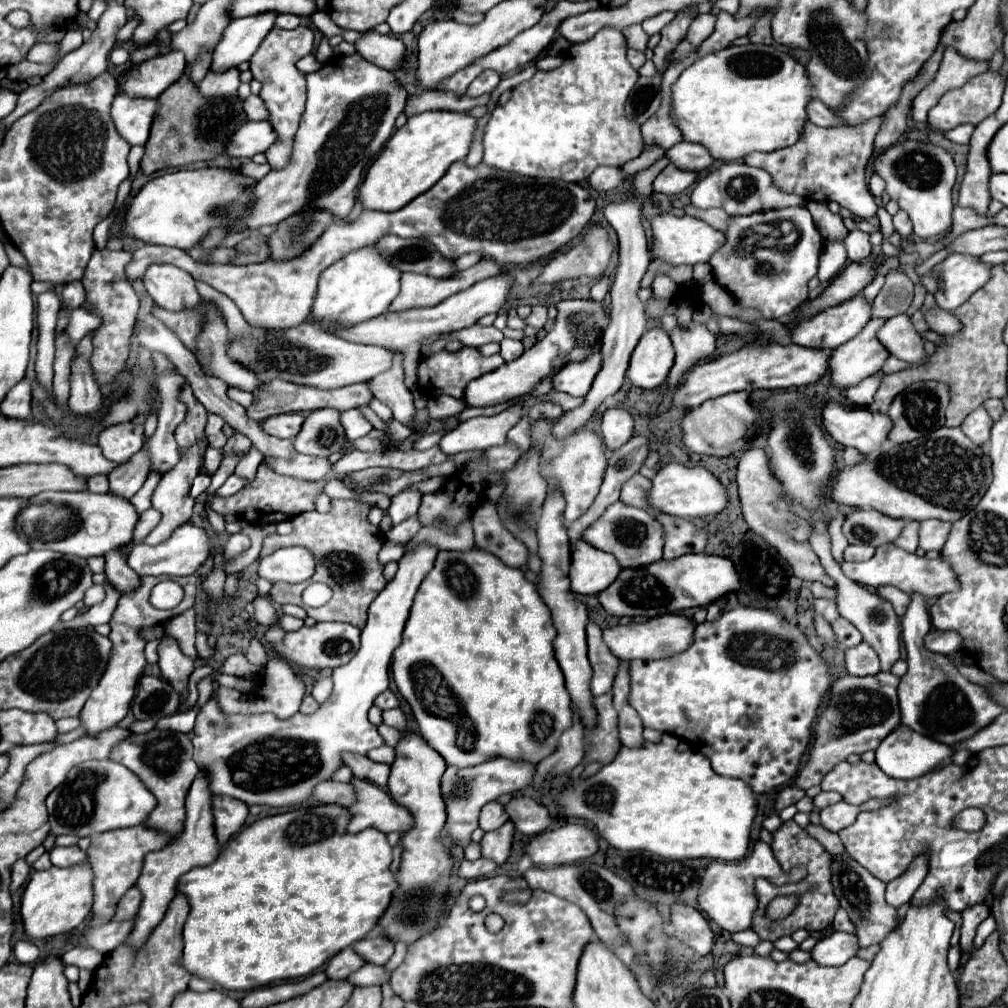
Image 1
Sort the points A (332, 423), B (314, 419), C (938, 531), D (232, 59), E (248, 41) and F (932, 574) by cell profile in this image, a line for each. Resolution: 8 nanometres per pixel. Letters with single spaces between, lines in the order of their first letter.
A B
C
D E
F

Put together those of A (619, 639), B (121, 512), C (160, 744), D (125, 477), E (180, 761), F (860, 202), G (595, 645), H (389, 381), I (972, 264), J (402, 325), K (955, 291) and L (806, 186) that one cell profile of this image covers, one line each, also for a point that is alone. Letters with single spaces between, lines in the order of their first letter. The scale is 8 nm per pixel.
A
B
C E
D
F L
G
H
I K
J

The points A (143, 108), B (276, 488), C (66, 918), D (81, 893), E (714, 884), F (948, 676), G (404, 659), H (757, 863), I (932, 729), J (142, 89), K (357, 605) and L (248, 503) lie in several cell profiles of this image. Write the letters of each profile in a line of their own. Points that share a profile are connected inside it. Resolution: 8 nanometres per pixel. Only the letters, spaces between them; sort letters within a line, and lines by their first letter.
A
B L
C D
E H
F I
G
J
K

